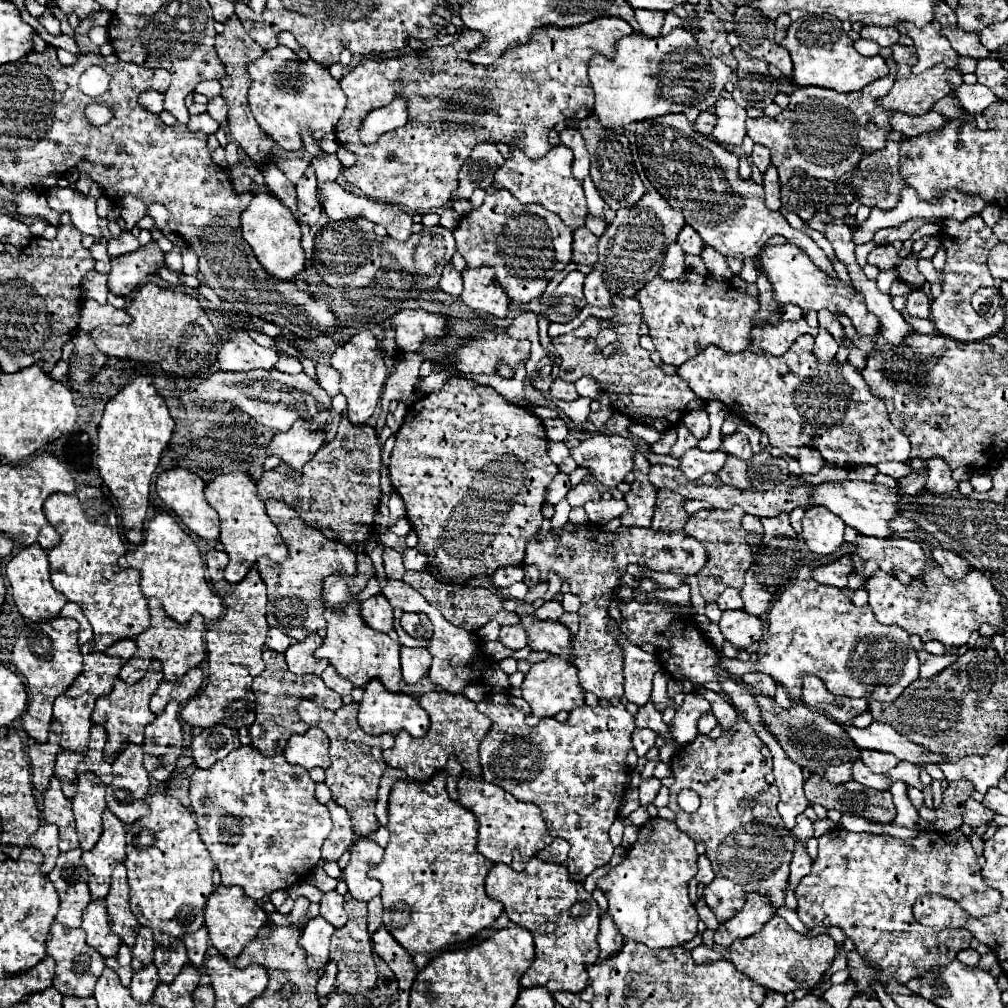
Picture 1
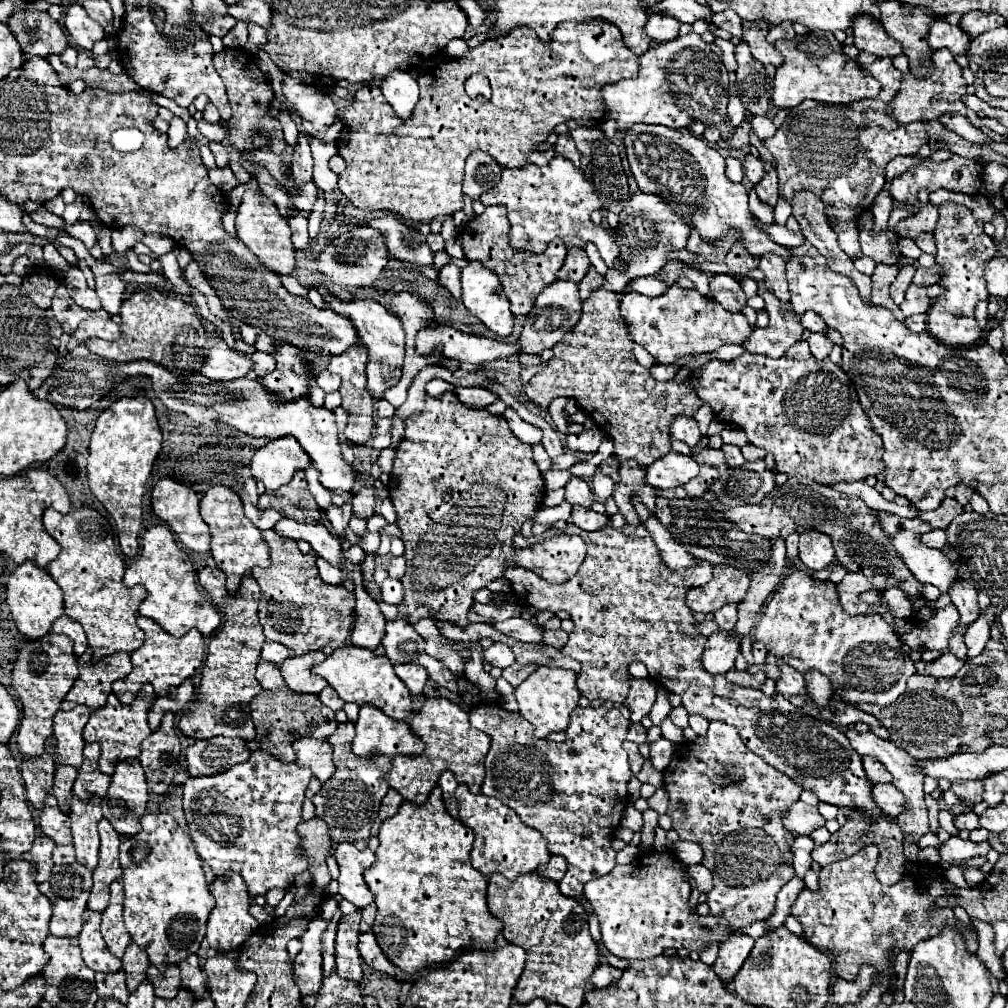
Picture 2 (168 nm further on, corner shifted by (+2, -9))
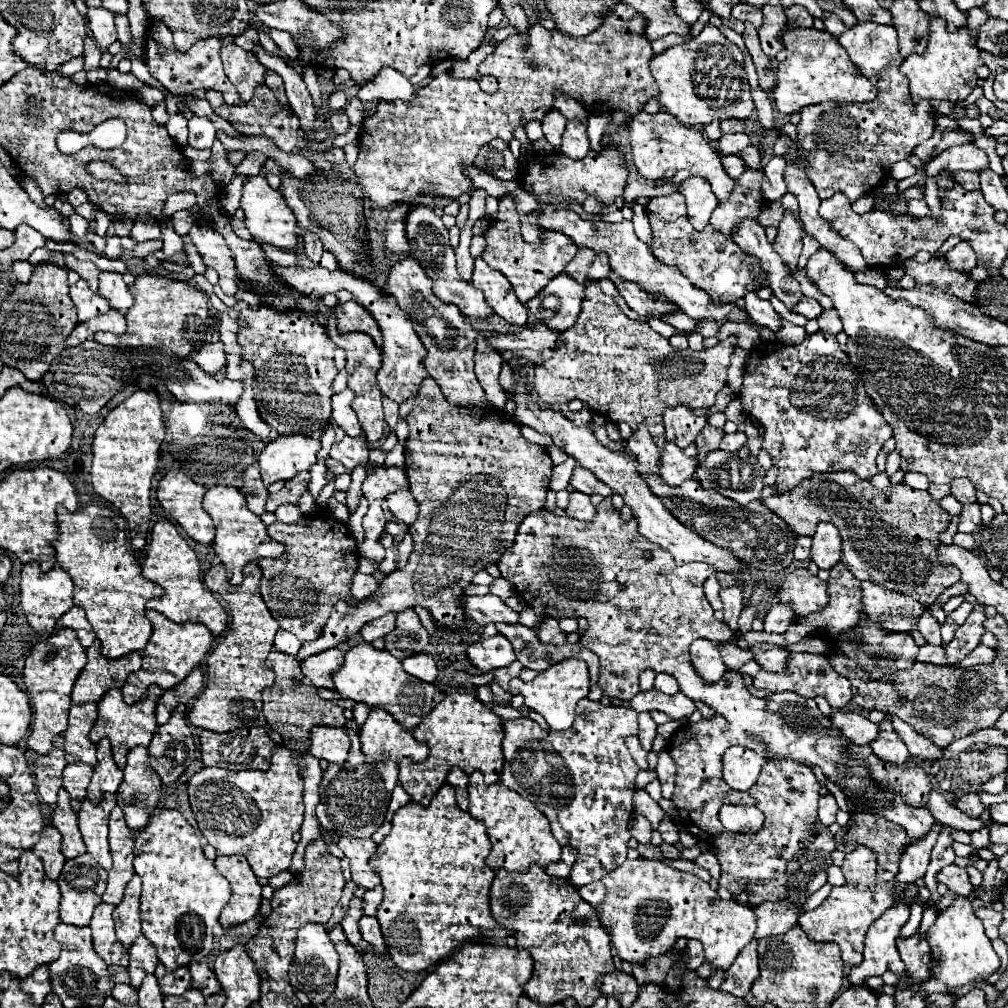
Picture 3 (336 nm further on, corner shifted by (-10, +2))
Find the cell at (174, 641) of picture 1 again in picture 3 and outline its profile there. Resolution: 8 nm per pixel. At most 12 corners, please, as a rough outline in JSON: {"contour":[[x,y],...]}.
{"contour":[[146,611],[154,631],[142,669],[122,687],[136,703],[148,685],[172,689],[210,651],[206,625]]}

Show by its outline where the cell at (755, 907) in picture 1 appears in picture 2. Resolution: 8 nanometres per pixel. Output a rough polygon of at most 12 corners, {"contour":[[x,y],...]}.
{"contour":[[742,934],[722,942],[714,972],[724,986],[734,980],[754,948]]}

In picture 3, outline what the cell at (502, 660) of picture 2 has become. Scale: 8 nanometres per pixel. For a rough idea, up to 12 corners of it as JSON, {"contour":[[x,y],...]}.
{"contour":[[504,635],[468,647],[468,659],[480,671],[500,669],[516,659]]}

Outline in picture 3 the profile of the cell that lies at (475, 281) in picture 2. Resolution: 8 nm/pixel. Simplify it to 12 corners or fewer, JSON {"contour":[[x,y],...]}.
{"contour":[[476,257],[472,285],[488,305],[516,327],[526,325],[526,305],[498,269]]}

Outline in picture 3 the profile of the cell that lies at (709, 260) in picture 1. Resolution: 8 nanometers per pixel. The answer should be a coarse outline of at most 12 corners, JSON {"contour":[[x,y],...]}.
{"contour":[[756,291],[744,295],[750,319],[762,327],[778,331],[780,315],[770,301]]}

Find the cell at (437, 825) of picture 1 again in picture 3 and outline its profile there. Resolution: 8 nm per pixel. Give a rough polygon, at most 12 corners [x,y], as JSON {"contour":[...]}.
{"contour":[[440,787],[410,801],[370,867],[400,969],[466,939],[504,939],[490,911],[484,823]]}

